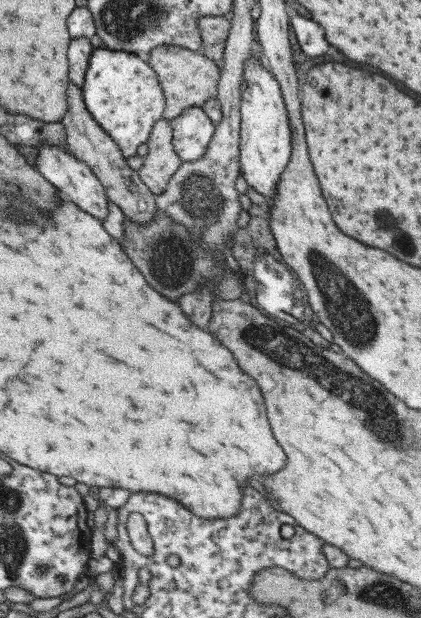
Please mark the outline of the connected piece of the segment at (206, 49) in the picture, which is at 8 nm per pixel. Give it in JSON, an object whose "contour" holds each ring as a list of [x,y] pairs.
{"contour":[[[203,16],[199,18],[199,26],[201,37],[203,37],[203,45],[199,51],[223,66],[226,44],[231,30],[231,17]]]}

